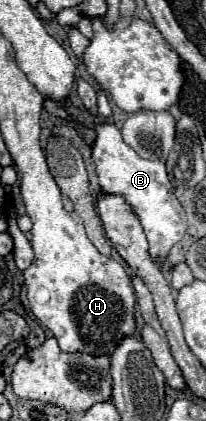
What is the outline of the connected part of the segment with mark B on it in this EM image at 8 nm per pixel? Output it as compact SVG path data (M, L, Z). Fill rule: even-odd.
M104 122L96 128L96 144L92 150L92 160L96 166L100 190L104 194L116 194L126 200L126 204L132 206L134 214L138 216L146 240L148 240L148 254L150 258L162 266L170 248L182 240L186 234L186 214L180 206L180 202L172 194L172 184L166 174L164 162L158 160L142 160L124 144L120 130L112 122Z

